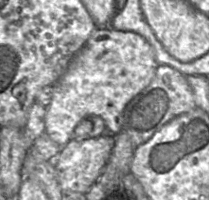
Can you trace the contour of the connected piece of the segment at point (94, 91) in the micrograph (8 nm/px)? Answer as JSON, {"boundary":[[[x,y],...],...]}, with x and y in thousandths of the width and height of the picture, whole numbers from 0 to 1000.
{"boundary":[[[526,130],[464,135],[254,425],[254,485],[220,535],[215,660],[282,735],[306,735],[349,690],[354,640],[397,590],[464,575],[498,600],[517,665],[565,670],[584,650],[603,525],[718,420],[756,325],[732,235],[684,180],[627,155],[560,155]]]}

